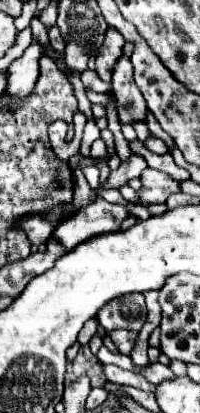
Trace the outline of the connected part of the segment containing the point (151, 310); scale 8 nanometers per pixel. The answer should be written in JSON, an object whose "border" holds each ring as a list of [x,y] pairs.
{"border":[[[157,291],[145,293],[145,299],[147,299],[147,323],[151,327],[159,327],[159,321],[161,321],[161,309],[159,309],[157,297],[159,297]]]}

